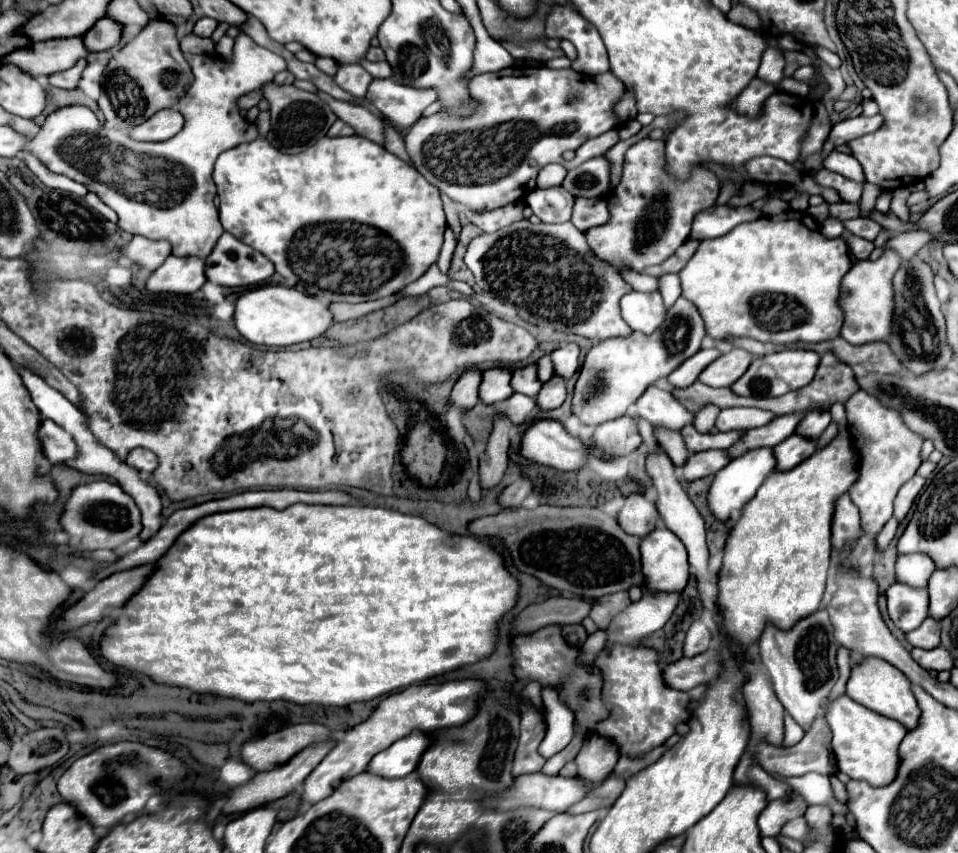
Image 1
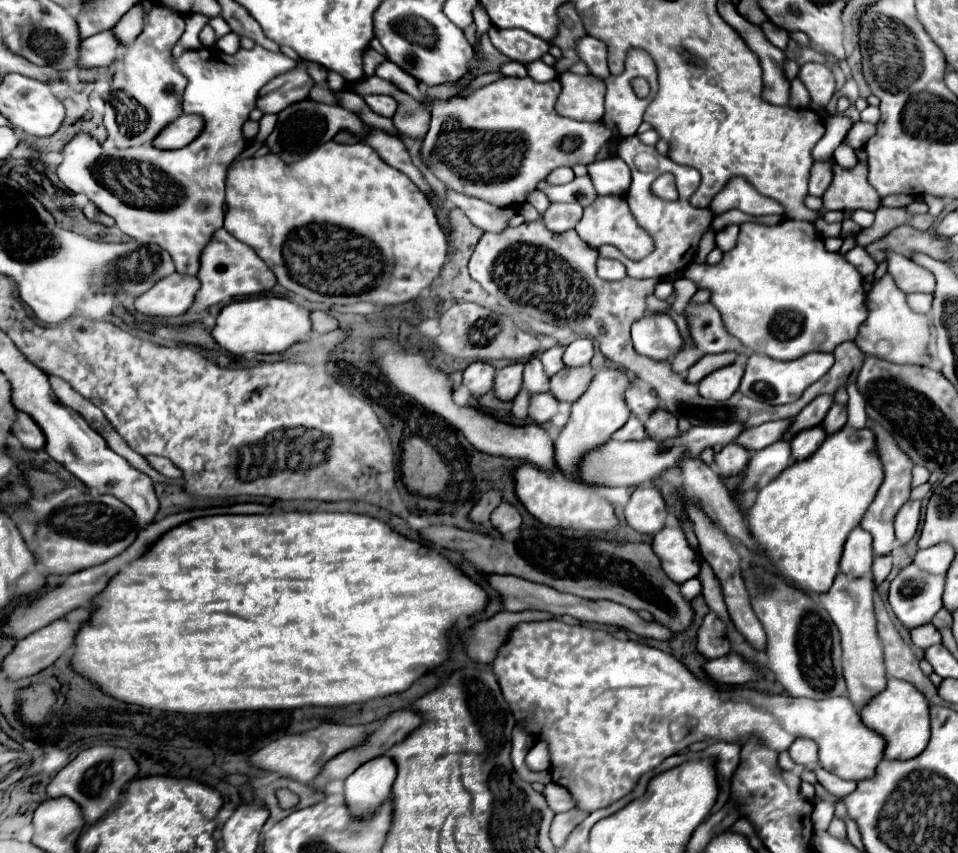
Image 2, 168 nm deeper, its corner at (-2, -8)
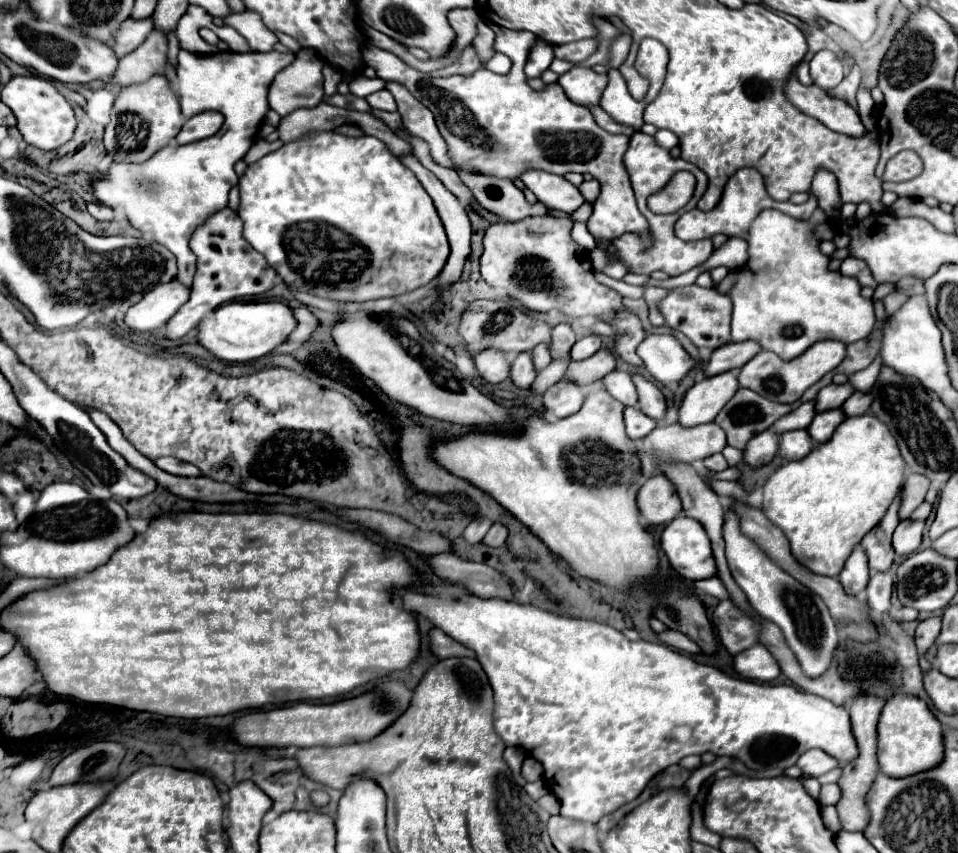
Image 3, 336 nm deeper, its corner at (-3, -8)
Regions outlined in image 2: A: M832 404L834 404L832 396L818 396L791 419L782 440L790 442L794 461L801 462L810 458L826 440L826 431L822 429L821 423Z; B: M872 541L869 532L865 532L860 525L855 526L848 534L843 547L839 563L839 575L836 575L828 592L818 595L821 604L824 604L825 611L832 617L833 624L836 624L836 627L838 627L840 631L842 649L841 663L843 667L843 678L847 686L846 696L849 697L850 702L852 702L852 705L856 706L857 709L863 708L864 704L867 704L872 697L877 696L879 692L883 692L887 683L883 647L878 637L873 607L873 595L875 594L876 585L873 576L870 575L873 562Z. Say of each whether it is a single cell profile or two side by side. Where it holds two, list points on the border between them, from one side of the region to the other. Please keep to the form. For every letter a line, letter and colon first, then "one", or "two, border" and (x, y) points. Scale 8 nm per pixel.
A: two, border (820, 425), (816, 424), (802, 429), (790, 442)
B: two, border (840, 572), (854, 576), (869, 574)

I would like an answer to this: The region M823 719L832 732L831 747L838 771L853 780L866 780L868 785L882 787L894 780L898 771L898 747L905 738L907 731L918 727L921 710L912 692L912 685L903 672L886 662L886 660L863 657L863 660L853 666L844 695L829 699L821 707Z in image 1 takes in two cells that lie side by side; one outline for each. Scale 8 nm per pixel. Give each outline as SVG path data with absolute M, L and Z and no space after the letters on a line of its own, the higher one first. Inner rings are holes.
M863 657L863 660L852 668L845 694L868 710L903 724L906 731L912 731L915 727L918 727L921 710L912 692L912 685L903 672L899 672L898 668L892 666L886 660Z
M846 694L829 699L821 711L832 732L831 747L838 771L848 775L849 779L866 780L874 787L890 784L898 771L898 747L907 734L903 724L868 710Z

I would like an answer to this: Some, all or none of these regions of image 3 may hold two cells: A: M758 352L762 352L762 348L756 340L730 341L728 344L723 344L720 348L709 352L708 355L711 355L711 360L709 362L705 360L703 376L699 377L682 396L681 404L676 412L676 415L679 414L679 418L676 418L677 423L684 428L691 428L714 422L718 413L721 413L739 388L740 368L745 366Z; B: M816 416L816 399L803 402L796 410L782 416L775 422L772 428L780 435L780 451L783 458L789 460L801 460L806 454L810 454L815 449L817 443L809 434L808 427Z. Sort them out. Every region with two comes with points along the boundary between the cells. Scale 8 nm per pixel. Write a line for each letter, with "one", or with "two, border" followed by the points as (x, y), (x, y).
A: two, border (739, 369), (729, 369), (711, 376), (703, 376)
B: two, border (807, 429), (790, 429), (780, 435)

